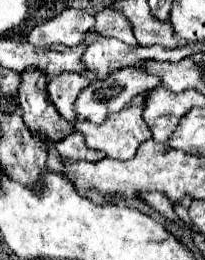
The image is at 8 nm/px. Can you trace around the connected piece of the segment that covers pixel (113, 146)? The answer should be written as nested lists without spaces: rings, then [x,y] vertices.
[[[147,92],[137,94],[125,110],[121,110],[119,114],[111,114],[99,126],[91,122],[77,122],[75,128],[83,132],[89,148],[101,150],[109,158],[117,158],[117,160],[133,158],[139,144],[151,138],[151,132],[143,120],[145,98]]]

